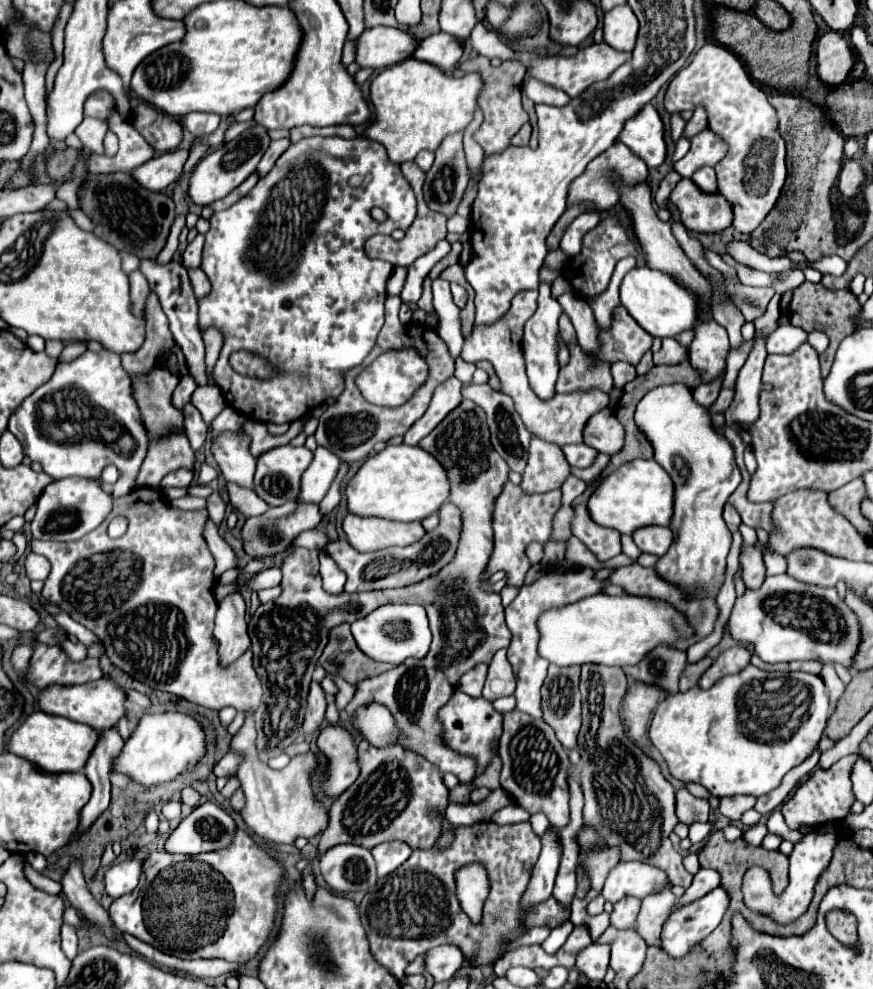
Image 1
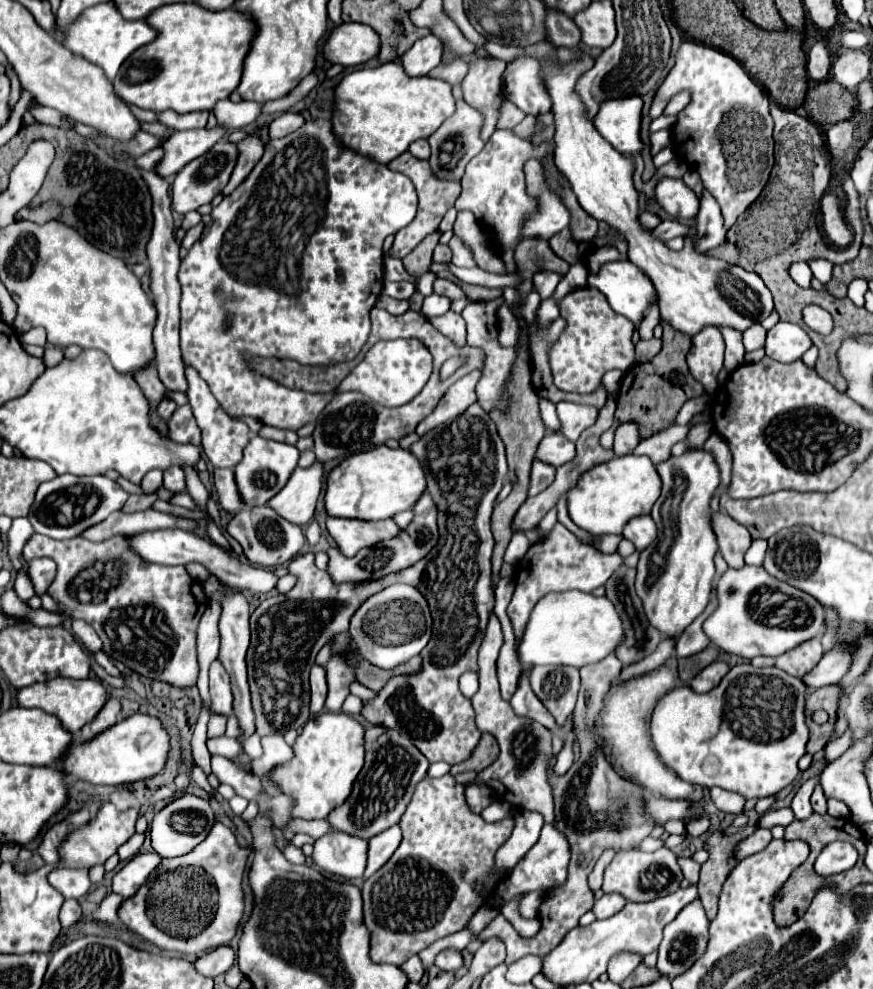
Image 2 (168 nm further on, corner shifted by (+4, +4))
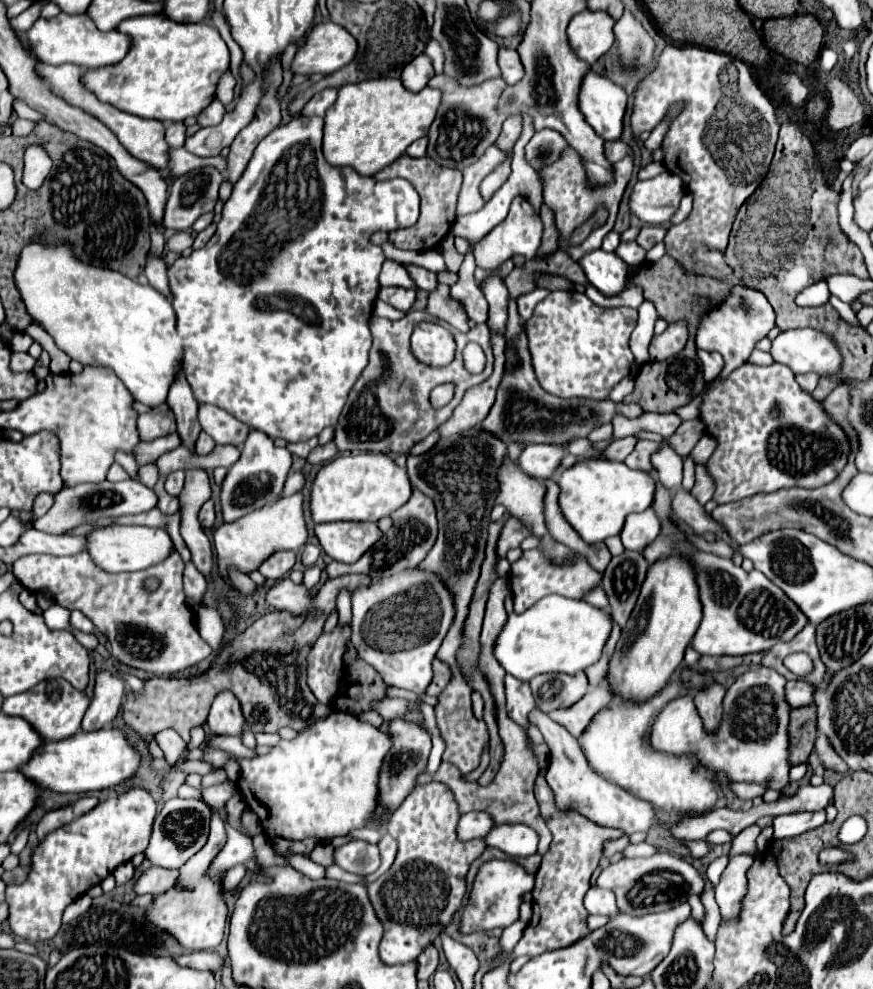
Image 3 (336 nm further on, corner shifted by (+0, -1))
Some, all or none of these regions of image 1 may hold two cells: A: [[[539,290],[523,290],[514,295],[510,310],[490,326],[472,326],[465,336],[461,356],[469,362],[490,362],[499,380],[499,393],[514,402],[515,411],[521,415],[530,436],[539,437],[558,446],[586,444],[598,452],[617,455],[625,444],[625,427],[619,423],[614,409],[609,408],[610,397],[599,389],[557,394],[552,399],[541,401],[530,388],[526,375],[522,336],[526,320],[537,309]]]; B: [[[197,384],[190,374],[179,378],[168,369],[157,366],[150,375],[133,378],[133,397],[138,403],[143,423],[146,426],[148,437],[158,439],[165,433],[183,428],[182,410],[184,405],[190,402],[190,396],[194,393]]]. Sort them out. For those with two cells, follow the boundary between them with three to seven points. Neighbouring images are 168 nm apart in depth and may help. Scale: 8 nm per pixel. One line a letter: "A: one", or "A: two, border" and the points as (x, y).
A: two, border (607, 407), (598, 410), (587, 421), (582, 431), (583, 443)
B: two, border (179, 378), (172, 391), (171, 402), (180, 410)

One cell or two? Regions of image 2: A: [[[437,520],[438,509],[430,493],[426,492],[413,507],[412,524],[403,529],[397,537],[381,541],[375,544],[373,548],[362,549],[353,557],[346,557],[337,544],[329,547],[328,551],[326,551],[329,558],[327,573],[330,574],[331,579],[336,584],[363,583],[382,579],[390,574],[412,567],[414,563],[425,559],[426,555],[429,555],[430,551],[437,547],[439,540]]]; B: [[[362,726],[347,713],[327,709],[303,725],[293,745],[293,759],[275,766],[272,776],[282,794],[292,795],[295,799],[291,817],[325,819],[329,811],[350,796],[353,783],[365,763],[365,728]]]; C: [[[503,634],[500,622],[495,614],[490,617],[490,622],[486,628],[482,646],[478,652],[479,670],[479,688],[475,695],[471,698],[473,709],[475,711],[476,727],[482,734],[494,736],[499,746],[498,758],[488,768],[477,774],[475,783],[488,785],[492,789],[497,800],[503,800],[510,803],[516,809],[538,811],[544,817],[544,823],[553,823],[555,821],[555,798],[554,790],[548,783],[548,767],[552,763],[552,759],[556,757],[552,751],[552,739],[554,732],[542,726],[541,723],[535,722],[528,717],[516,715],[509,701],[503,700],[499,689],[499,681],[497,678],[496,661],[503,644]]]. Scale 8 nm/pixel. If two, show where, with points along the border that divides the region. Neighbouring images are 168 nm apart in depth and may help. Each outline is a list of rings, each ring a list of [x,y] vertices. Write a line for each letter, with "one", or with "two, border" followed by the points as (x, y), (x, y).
A: one
B: one
C: one

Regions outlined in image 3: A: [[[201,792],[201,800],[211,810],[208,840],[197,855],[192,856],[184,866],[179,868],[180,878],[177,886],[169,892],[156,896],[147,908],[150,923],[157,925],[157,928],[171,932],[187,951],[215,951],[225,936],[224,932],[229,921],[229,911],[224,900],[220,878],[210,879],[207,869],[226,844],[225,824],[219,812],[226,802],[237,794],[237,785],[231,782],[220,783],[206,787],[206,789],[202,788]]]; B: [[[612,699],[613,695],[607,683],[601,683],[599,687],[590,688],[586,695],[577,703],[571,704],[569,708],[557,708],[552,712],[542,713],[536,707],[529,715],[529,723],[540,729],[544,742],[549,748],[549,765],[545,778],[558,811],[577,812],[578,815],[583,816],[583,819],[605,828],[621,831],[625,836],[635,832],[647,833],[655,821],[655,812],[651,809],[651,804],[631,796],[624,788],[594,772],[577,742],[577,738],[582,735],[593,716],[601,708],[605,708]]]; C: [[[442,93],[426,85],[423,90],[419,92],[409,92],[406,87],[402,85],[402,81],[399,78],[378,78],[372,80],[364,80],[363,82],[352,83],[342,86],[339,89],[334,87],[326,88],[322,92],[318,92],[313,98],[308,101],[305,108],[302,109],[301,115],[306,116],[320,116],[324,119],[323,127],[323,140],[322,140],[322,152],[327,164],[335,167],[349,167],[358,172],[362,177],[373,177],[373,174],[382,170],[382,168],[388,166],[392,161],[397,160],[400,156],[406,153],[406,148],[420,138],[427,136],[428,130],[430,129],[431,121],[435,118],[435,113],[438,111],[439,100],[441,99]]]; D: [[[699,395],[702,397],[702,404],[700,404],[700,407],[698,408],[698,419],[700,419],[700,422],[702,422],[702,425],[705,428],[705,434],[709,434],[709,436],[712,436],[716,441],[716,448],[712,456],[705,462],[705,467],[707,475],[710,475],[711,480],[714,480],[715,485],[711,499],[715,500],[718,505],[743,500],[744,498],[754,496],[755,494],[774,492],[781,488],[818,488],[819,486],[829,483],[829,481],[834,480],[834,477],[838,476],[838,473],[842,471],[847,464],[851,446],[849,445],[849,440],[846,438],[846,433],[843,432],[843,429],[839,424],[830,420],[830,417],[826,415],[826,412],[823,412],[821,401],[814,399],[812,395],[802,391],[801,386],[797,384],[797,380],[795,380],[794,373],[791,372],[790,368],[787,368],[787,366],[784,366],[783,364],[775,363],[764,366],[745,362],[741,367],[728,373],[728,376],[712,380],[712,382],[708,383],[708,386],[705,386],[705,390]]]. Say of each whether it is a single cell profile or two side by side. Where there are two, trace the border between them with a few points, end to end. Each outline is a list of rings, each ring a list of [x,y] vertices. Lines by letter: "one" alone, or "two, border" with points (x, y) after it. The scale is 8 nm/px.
A: one
B: two, border (547, 713), (549, 717), (564, 727), (576, 739)
C: two, border (338, 89), (334, 103), (324, 112), (323, 117)
D: one

